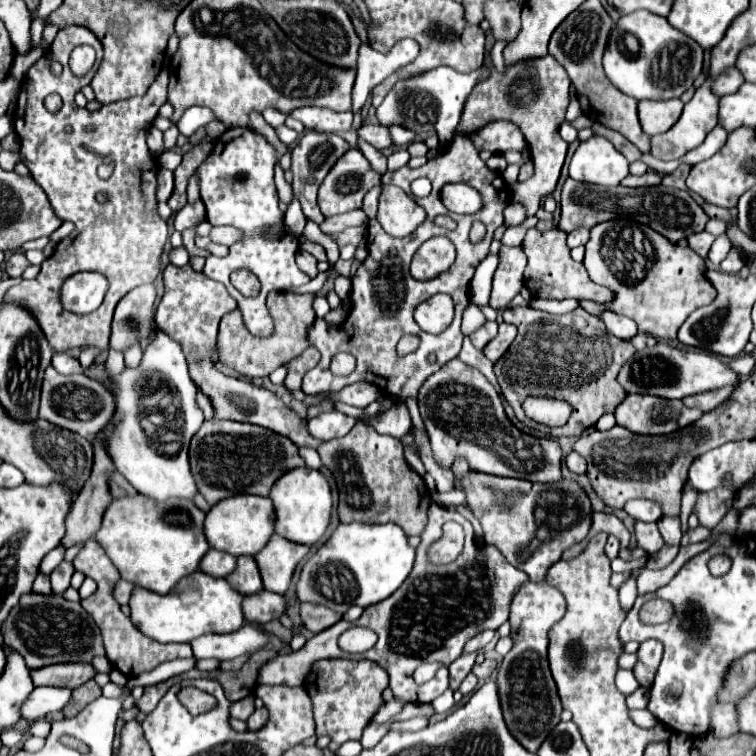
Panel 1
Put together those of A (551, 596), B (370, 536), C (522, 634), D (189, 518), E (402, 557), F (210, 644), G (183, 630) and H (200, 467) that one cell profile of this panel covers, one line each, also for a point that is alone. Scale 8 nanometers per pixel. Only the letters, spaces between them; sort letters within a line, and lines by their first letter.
A C
B E
D
F
G
H

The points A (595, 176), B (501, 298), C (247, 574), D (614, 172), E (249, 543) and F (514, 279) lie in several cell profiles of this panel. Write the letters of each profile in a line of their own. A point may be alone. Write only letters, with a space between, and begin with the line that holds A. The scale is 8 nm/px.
A D
B F
C
E

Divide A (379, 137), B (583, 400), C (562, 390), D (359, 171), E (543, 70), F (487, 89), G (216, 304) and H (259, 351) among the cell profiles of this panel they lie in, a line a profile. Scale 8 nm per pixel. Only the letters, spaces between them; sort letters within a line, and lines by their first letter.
A
B C
D
E F
G
H

